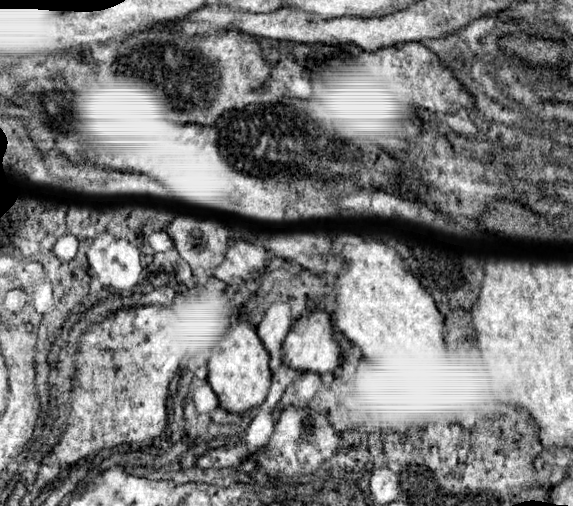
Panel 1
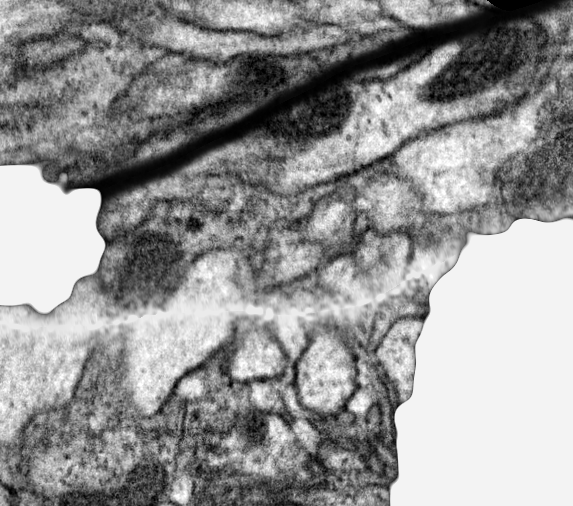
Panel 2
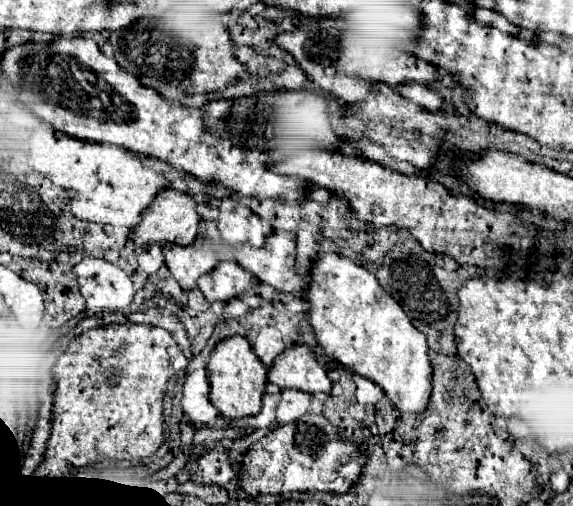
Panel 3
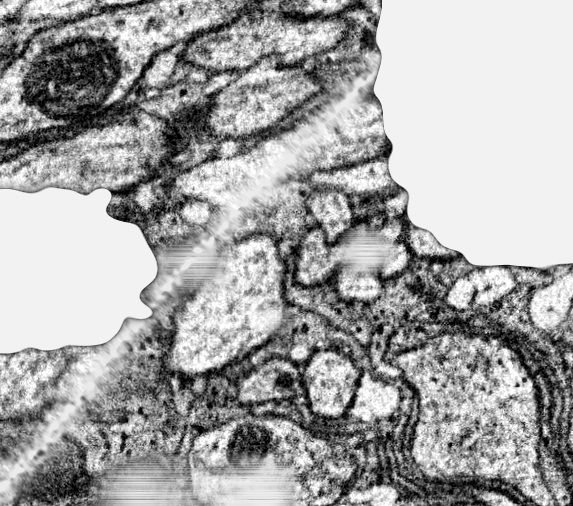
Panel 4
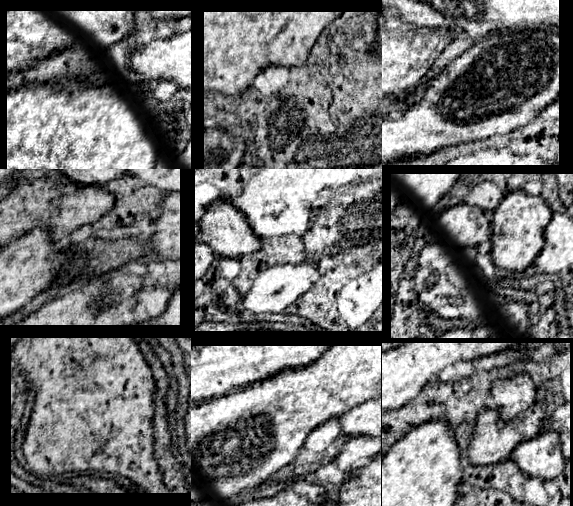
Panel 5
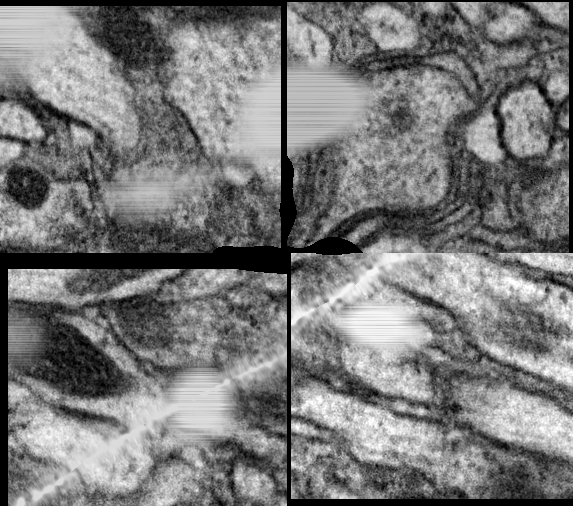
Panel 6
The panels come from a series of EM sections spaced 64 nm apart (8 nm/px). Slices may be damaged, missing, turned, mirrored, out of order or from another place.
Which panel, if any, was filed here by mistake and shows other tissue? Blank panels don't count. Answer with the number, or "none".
none

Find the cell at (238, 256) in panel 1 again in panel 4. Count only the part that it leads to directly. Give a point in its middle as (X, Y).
(358, 282)

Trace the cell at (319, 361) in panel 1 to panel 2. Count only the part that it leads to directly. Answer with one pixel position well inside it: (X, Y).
(259, 356)

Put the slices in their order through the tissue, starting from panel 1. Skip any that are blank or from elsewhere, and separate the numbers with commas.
1, 2, 3, 6, 5, 4

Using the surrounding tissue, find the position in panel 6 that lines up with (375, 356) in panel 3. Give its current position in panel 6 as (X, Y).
(91, 104)

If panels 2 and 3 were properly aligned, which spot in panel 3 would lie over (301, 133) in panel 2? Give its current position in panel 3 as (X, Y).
(269, 153)

